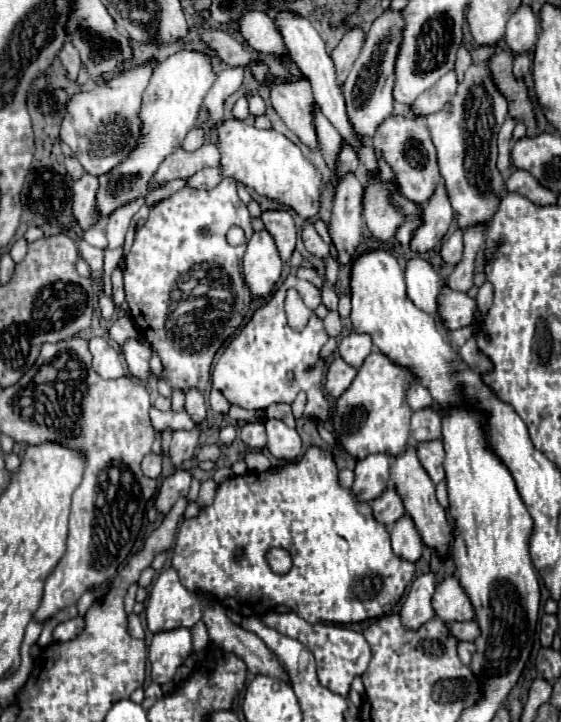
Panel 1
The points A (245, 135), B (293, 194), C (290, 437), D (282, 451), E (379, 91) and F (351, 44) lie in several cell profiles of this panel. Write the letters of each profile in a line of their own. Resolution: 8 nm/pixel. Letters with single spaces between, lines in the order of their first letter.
A B
C D
E
F

